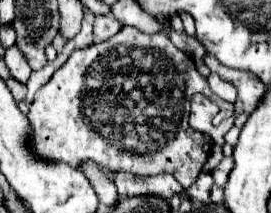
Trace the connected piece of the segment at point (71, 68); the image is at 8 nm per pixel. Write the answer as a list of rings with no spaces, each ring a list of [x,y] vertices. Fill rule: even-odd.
[[[123,27],[117,35],[103,43],[73,51],[67,63],[53,73],[49,83],[35,93],[27,113],[31,123],[29,149],[41,159],[45,157],[51,163],[67,163],[73,169],[77,169],[83,161],[93,161],[109,171],[125,171],[139,177],[171,173],[185,189],[189,189],[201,173],[201,167],[213,147],[213,139],[207,133],[199,133],[187,123],[189,101],[195,93],[203,93],[219,105],[219,113],[213,123],[221,123],[233,115],[233,103],[219,99],[211,91],[207,79],[195,69],[195,61],[177,49],[163,31],[147,35],[137,27]],[[145,101],[159,107],[159,115],[145,115]]]

